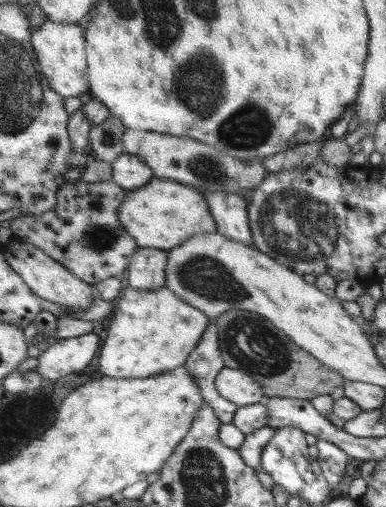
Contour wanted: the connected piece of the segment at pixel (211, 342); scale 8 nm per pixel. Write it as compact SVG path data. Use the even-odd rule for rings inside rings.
M207 323L196 346L187 354L184 366L197 384L203 402L216 414L220 423L231 423L236 405L222 398L215 389L214 379L223 367L218 348L218 331L214 323Z

